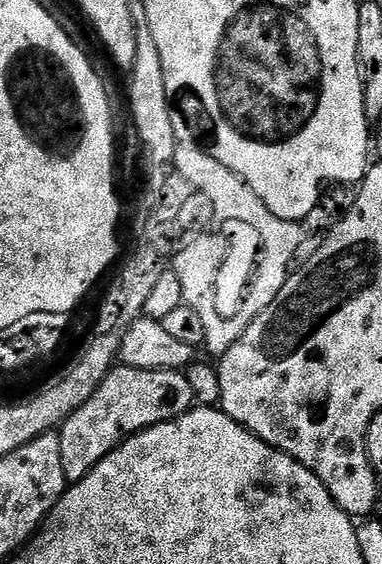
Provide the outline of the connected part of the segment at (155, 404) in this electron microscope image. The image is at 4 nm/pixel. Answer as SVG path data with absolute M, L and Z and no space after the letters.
M122 365L112 367L97 391L58 428L61 465L68 484L81 482L128 435L181 417L195 402L193 385L189 385L183 371L133 369Z

